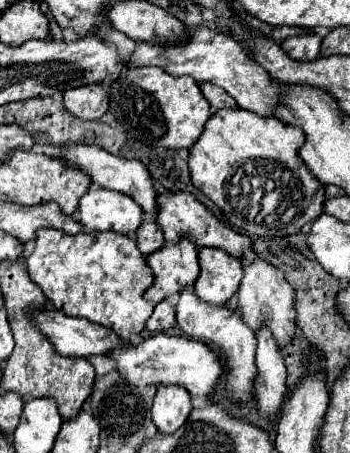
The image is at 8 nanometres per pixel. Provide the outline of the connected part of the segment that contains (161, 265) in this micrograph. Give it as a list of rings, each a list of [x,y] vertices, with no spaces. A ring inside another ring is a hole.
[[[186,237],[178,243],[166,243],[162,251],[148,255],[146,265],[154,275],[154,283],[144,291],[144,297],[152,303],[190,287],[200,273],[196,247]]]

